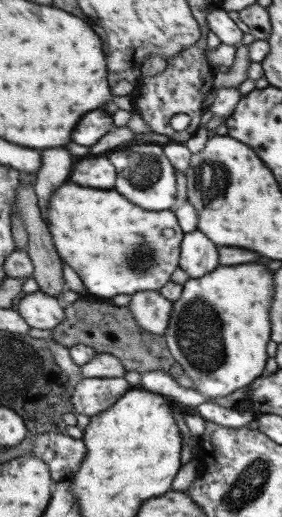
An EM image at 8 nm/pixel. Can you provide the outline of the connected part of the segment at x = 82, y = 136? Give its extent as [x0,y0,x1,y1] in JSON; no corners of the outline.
[71,110,115,146]

